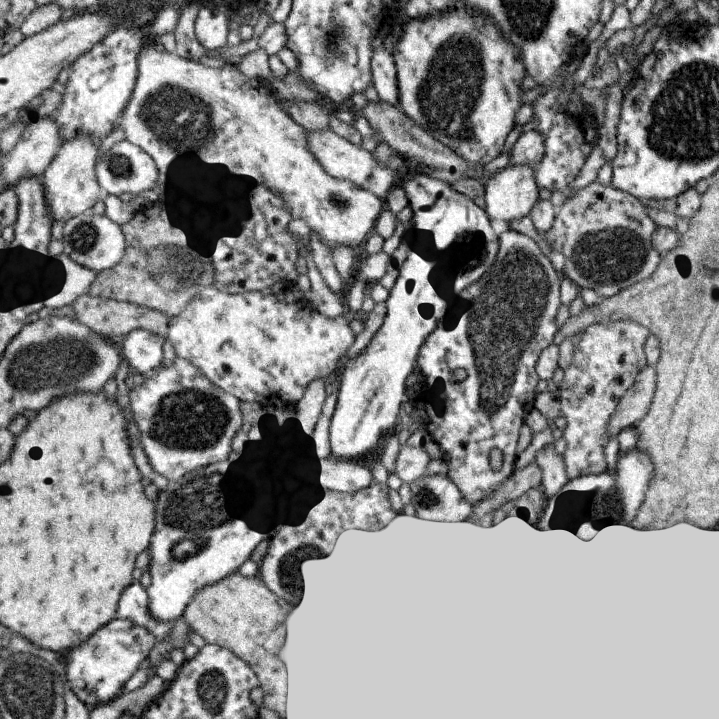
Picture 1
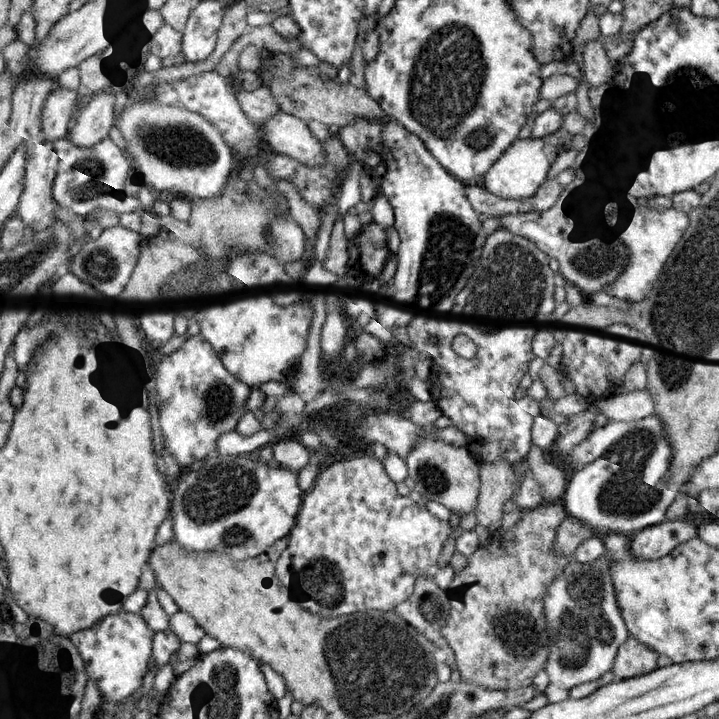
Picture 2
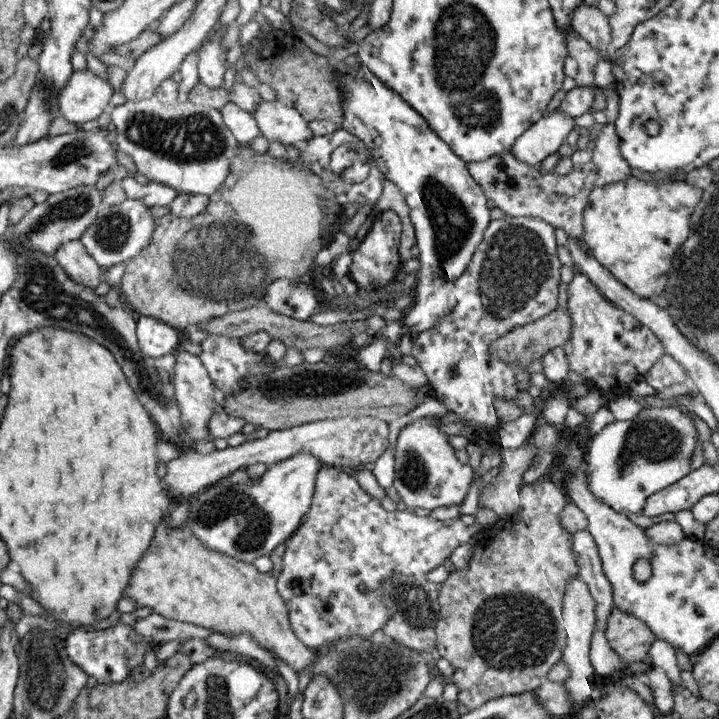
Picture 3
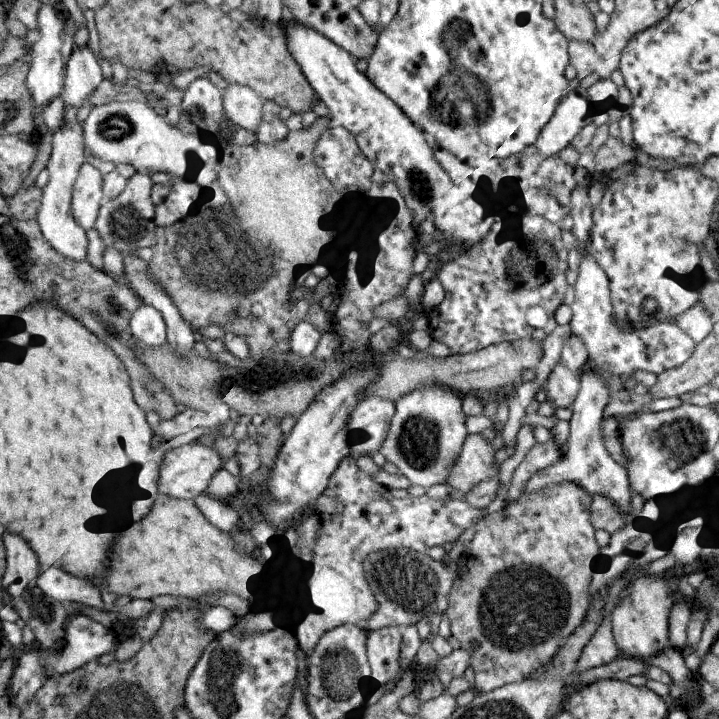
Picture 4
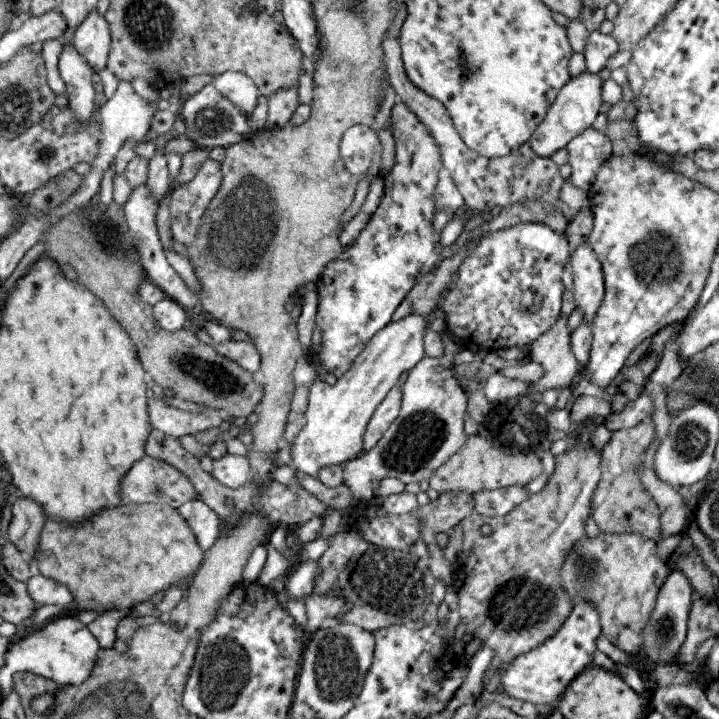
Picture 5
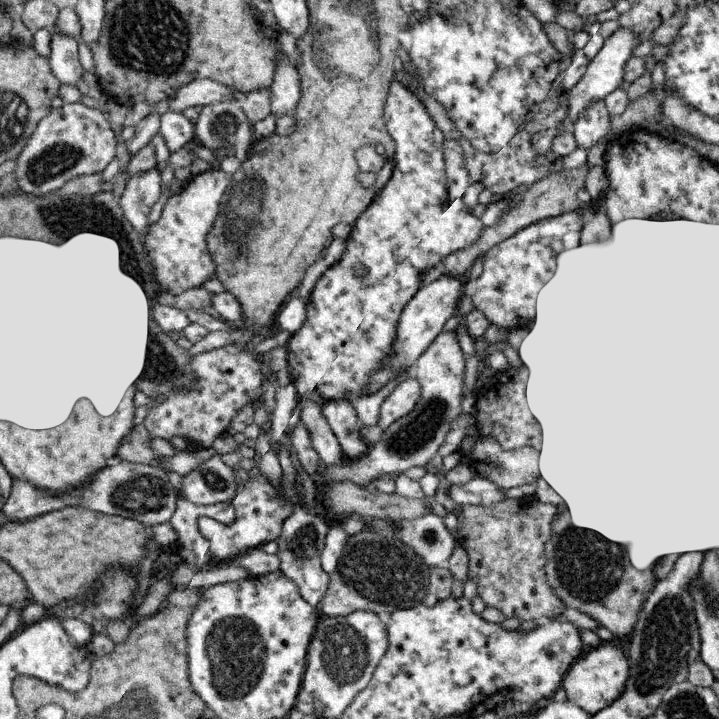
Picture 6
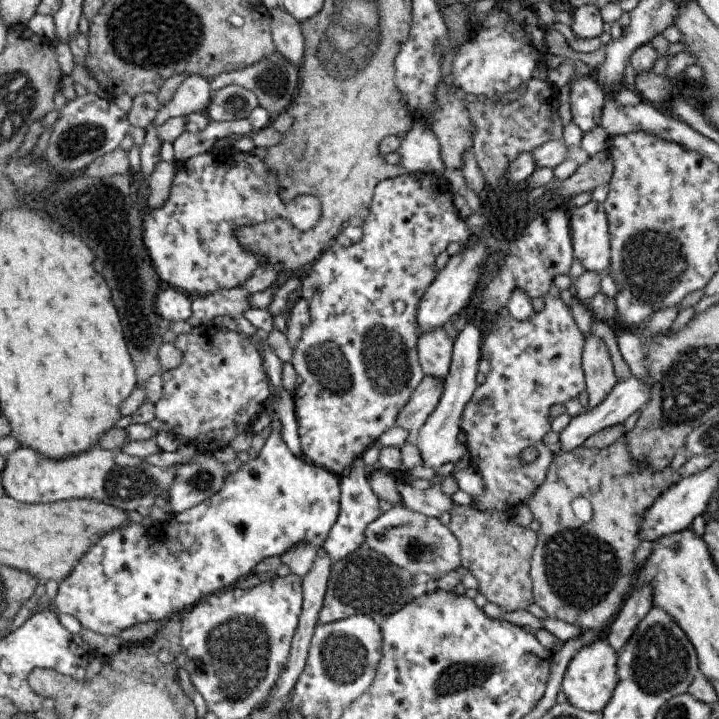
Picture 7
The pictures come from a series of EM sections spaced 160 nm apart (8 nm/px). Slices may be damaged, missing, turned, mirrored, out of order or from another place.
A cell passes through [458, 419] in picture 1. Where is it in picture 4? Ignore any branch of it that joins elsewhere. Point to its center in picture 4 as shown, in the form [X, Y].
[522, 264]

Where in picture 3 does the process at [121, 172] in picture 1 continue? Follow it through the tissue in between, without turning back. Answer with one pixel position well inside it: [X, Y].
[52, 164]

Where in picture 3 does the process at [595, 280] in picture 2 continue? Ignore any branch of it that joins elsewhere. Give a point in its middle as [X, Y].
[519, 191]

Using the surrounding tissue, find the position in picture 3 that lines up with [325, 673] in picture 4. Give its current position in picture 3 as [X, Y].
[321, 687]

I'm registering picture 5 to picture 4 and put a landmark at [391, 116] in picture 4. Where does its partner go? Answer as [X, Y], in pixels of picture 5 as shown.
[398, 110]

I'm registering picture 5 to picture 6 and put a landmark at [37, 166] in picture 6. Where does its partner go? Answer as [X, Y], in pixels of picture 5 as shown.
[43, 157]

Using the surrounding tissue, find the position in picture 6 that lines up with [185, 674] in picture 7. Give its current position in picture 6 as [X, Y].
[191, 665]

